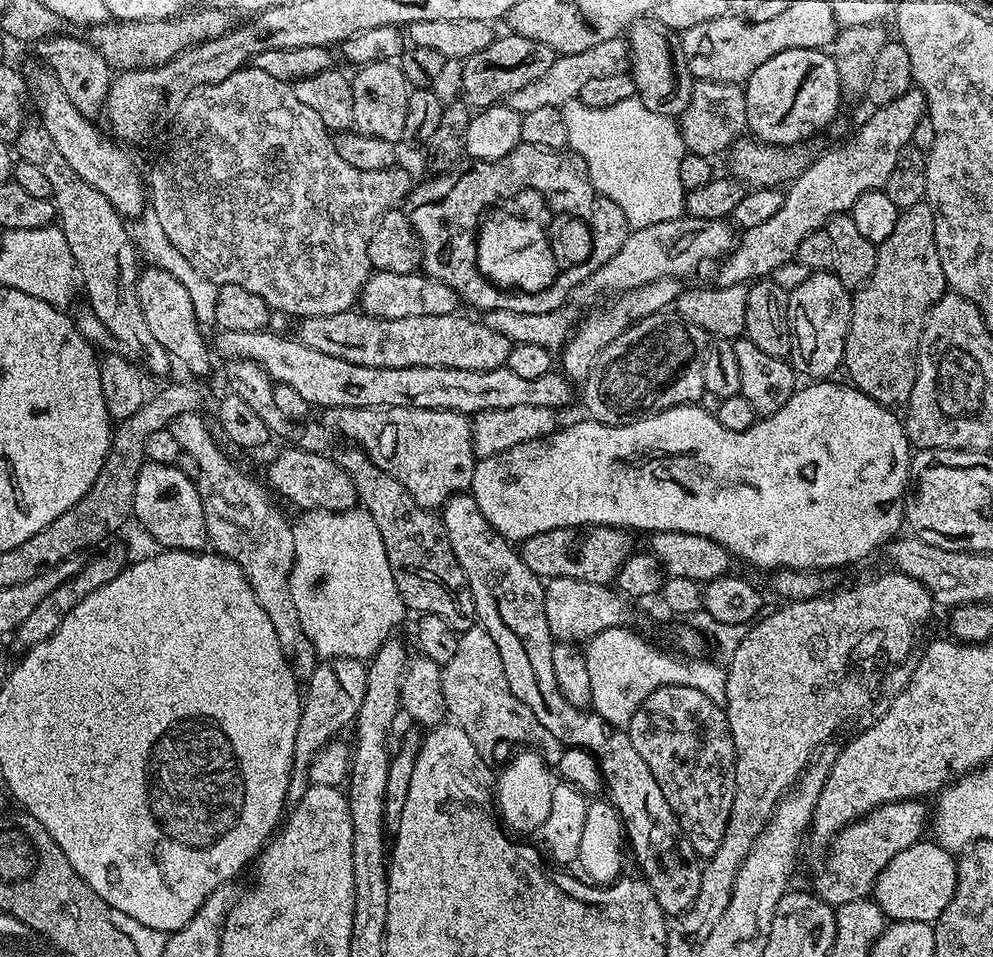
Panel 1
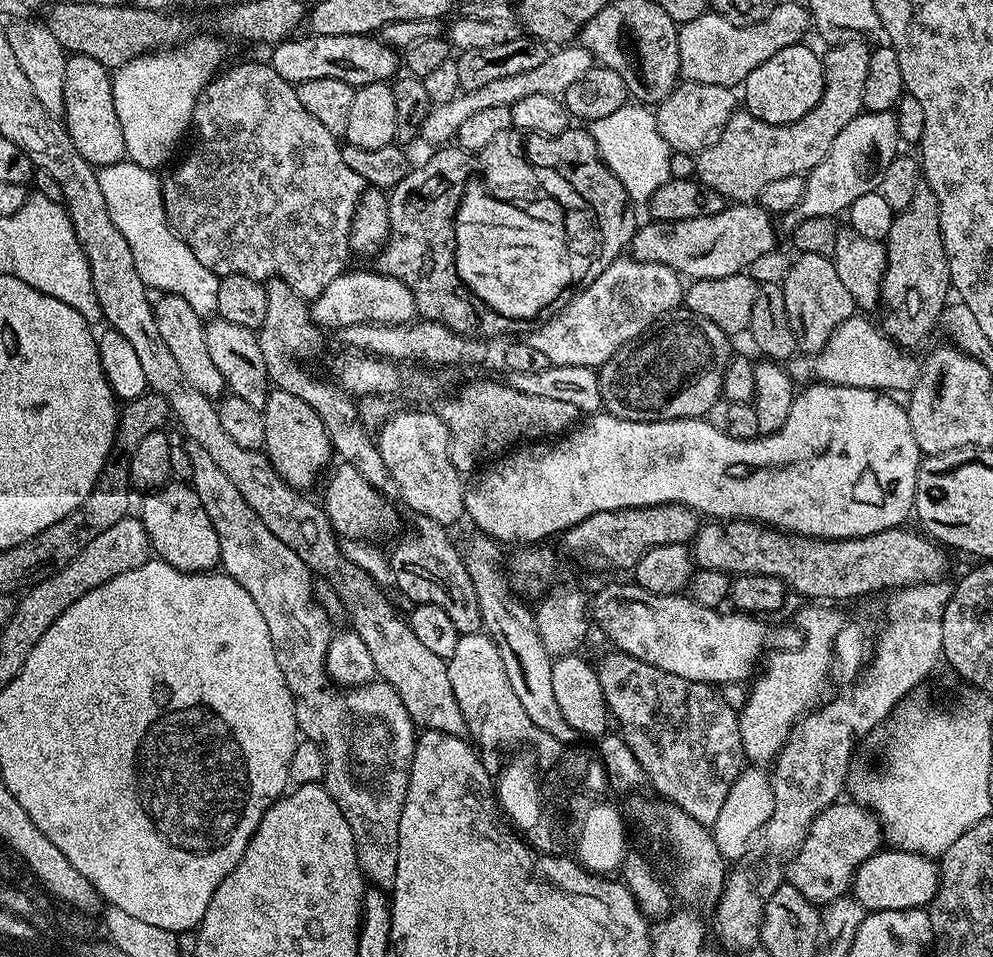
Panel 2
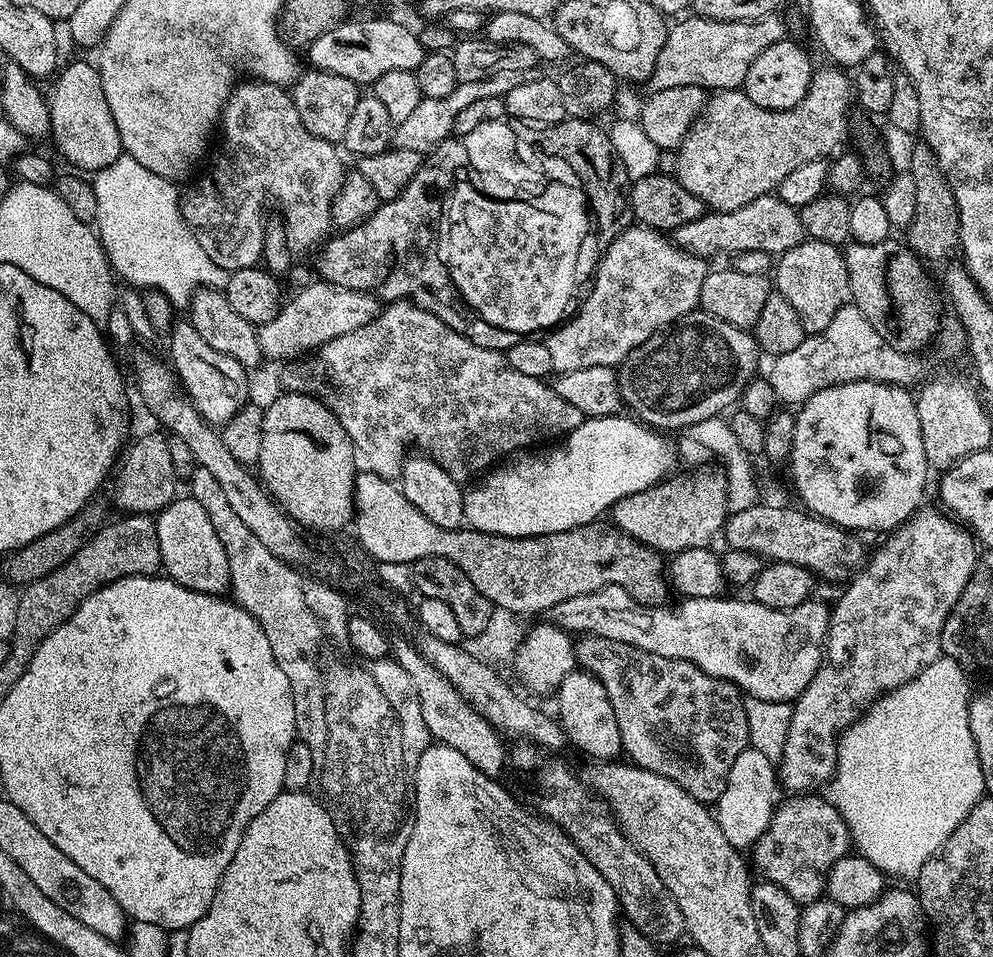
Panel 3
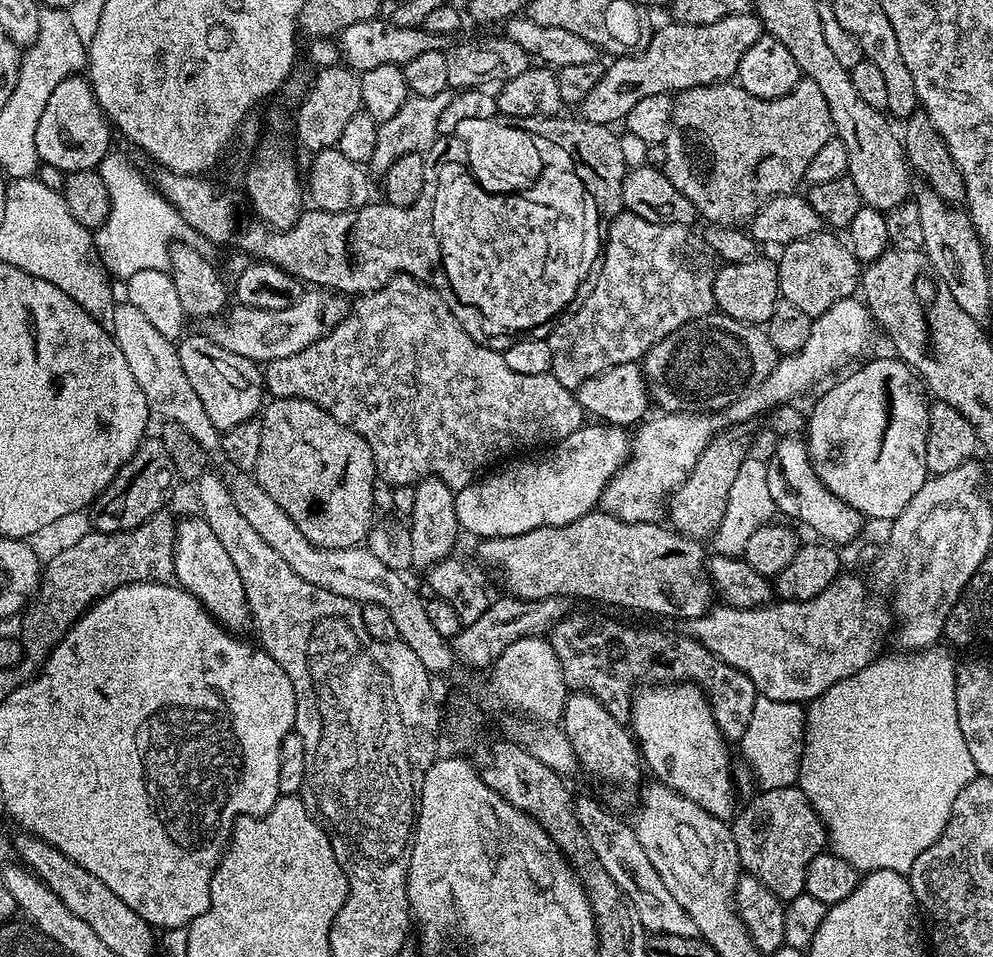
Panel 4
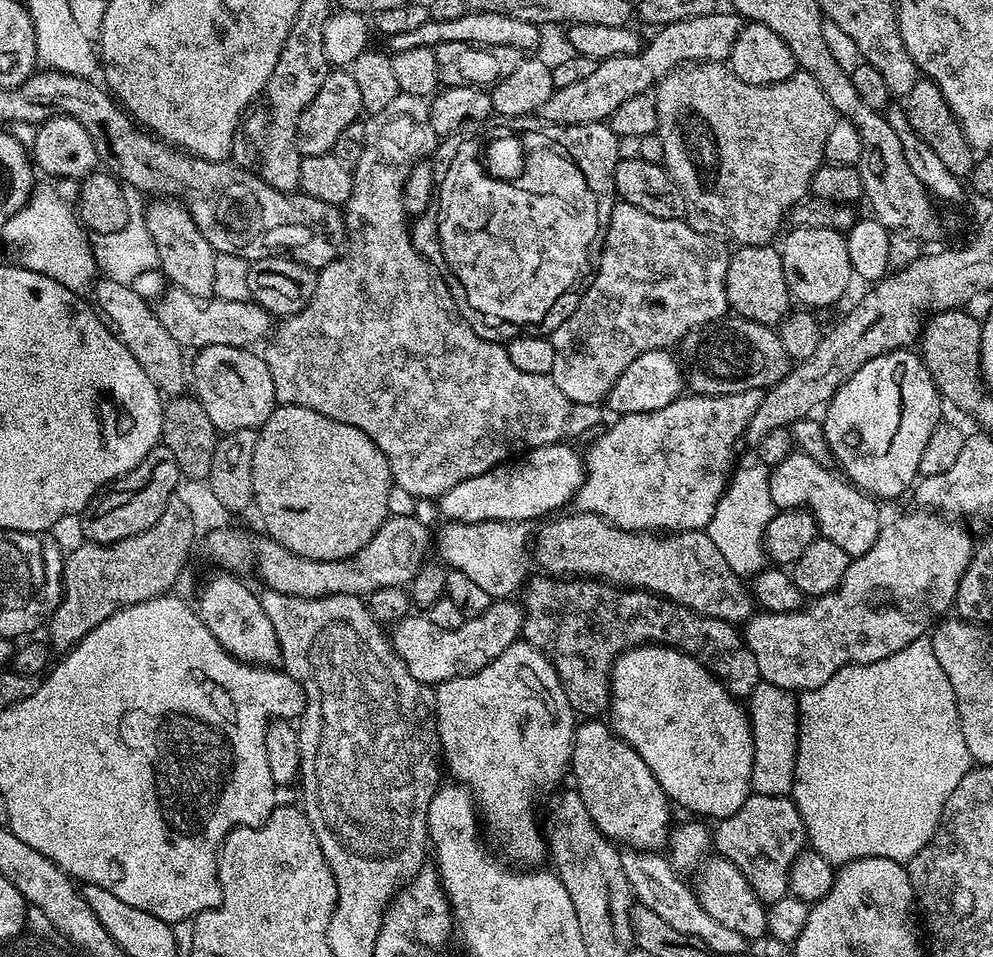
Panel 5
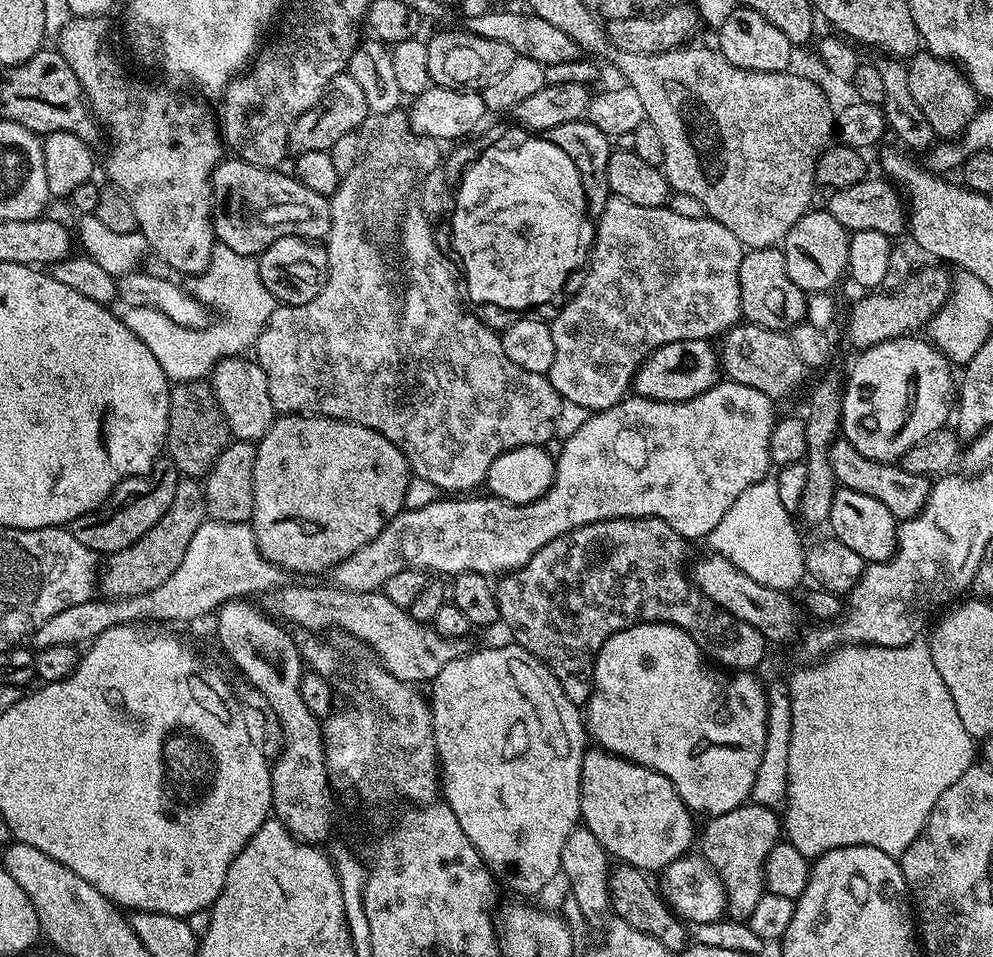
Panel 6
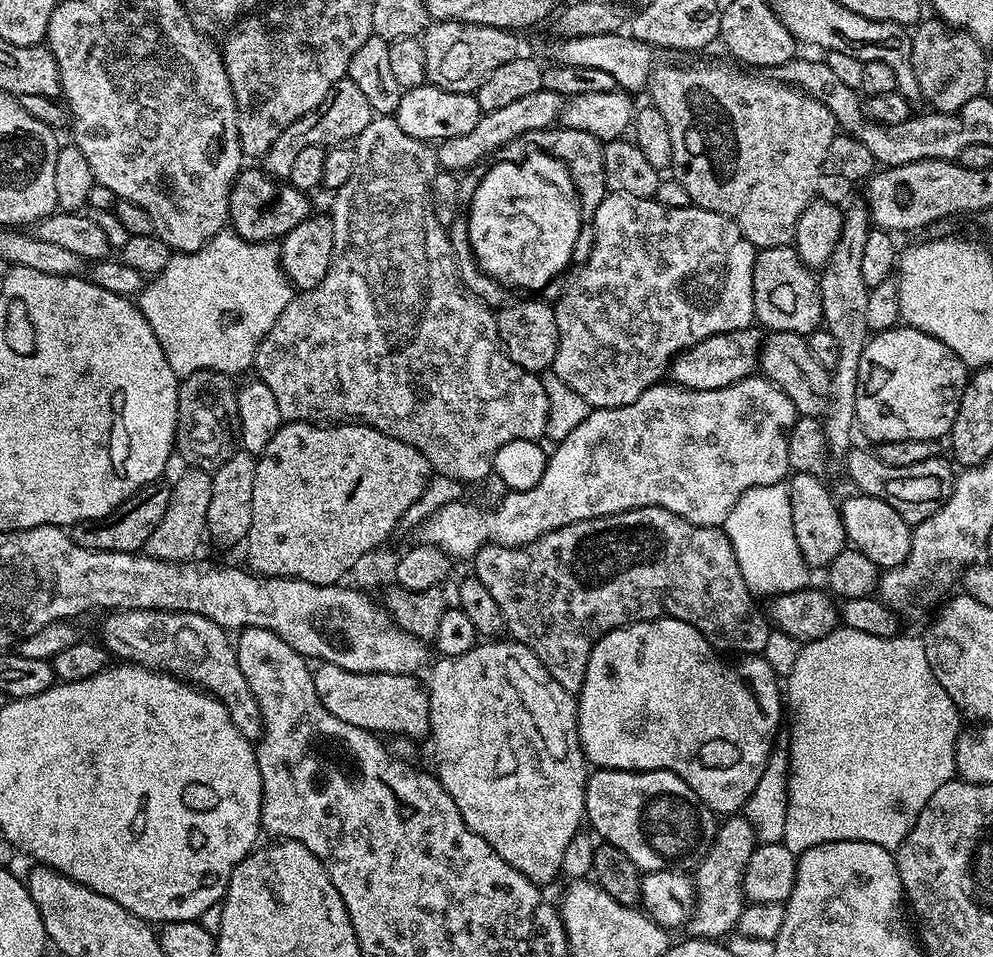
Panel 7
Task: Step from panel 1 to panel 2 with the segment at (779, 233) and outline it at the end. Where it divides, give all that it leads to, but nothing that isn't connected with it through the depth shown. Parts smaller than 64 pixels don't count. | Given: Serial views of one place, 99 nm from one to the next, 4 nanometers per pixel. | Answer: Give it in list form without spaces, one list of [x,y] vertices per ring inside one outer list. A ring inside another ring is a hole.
[[[864,111],[838,134],[826,158],[805,177],[803,196],[794,210],[785,213],[782,222],[793,228],[807,217],[837,217],[854,200],[879,189],[886,166],[897,156],[901,143],[897,118],[891,112]]]

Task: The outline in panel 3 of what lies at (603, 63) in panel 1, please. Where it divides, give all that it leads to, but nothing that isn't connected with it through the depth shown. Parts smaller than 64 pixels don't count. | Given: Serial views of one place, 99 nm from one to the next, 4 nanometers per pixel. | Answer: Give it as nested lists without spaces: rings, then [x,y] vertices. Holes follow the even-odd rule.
[[[501,70],[500,73],[493,74],[491,78],[486,78],[482,82],[456,84],[454,91],[451,94],[446,94],[446,98],[422,98],[418,102],[418,107],[406,118],[406,122],[395,125],[392,133],[392,144],[397,148],[427,154],[453,135],[454,122],[458,118],[458,114],[462,114],[462,110],[466,110],[466,106],[470,106],[474,102],[482,102],[482,98],[503,98],[508,91],[525,79],[525,73],[518,70]]]

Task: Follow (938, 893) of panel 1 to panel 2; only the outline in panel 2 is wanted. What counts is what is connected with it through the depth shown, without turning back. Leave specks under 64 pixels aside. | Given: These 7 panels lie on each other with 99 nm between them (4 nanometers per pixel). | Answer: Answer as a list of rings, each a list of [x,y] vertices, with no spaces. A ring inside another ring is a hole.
[[[898,848],[875,852],[858,870],[852,879],[850,895],[864,907],[865,913],[882,910],[927,909],[938,890],[940,869],[931,856],[922,856],[919,852],[902,852]]]

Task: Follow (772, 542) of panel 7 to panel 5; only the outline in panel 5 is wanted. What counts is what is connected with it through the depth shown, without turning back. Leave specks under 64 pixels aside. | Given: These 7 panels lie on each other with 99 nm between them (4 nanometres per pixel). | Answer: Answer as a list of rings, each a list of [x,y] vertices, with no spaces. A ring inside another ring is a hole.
[[[759,462],[737,467],[733,471],[727,488],[720,495],[718,506],[706,529],[710,542],[718,546],[722,558],[730,562],[730,570],[742,578],[751,578],[766,567],[764,531],[772,515],[778,509],[770,498],[770,470]]]

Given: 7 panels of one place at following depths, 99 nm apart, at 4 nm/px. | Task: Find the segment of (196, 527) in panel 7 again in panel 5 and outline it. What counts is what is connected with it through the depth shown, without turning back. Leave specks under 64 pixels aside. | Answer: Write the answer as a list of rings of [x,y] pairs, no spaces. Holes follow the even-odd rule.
[[[179,502],[168,505],[168,509],[150,526],[150,530],[142,530],[134,538],[119,540],[113,544],[90,544],[80,542],[80,545],[64,556],[64,575],[62,577],[62,591],[60,601],[46,621],[48,628],[47,643],[57,653],[63,654],[74,647],[94,626],[106,622],[110,614],[114,614],[120,608],[134,606],[138,602],[153,600],[159,596],[171,593],[176,584],[176,579],[184,572],[184,563],[192,552],[192,543],[196,540],[196,524],[192,516]]]

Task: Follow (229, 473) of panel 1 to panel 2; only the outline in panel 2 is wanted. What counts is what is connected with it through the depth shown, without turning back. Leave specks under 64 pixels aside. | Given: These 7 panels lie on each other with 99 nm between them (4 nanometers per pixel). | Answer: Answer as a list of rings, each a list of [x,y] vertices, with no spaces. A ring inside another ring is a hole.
[[[194,443],[187,445],[190,462],[194,462],[194,474],[190,481],[192,489],[202,498],[202,506],[206,506],[206,514],[210,514],[210,522],[214,522],[214,534],[218,534],[218,550],[220,551],[219,567],[227,576],[232,576],[262,613],[262,619],[270,630],[270,642],[274,642],[274,658],[276,668],[282,670],[284,687],[292,696],[294,724],[300,728],[303,739],[313,740],[324,755],[324,789],[338,802],[338,810],[346,814],[346,822],[350,822],[350,830],[356,843],[356,857],[360,870],[369,885],[383,890],[391,889],[394,874],[398,866],[398,822],[402,822],[402,806],[406,802],[408,775],[412,769],[412,759],[416,749],[418,729],[413,724],[410,714],[406,714],[406,706],[402,706],[402,698],[398,698],[398,690],[377,678],[371,684],[362,684],[358,688],[337,690],[328,679],[326,670],[326,650],[334,635],[334,627],[328,616],[312,601],[313,573],[279,538],[274,538],[262,518],[250,510],[246,498],[238,494],[238,486],[222,474],[222,466],[210,459],[210,454],[202,450],[202,446]]]

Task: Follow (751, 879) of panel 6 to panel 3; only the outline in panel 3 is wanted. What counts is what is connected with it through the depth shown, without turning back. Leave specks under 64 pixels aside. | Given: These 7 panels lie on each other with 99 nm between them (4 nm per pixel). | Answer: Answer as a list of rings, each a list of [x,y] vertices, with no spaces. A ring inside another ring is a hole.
[[[792,794],[775,805],[765,832],[750,848],[751,863],[763,879],[782,886],[798,905],[806,905],[825,895],[824,887],[830,868],[838,858],[849,855],[852,835],[842,822],[842,814],[820,794]]]

